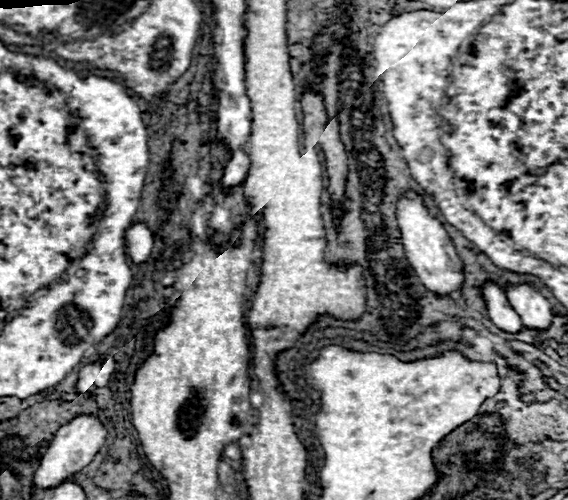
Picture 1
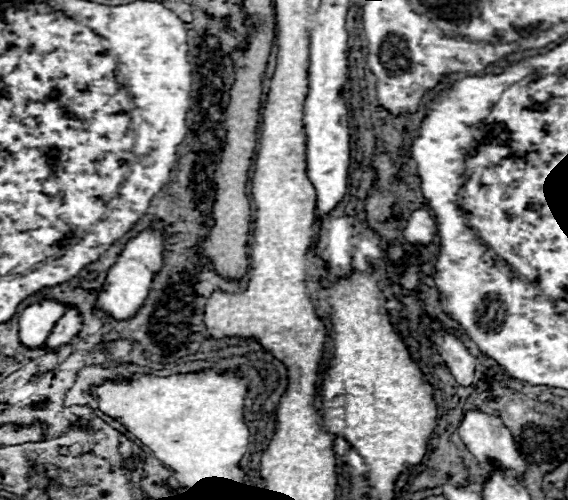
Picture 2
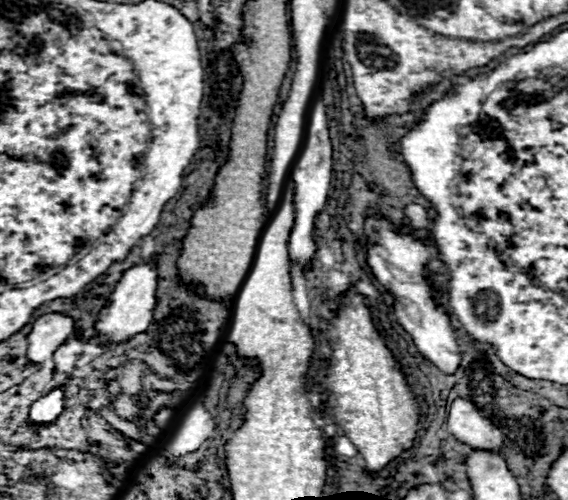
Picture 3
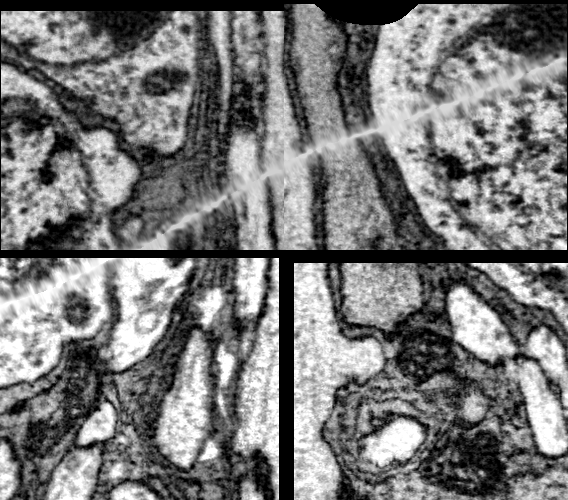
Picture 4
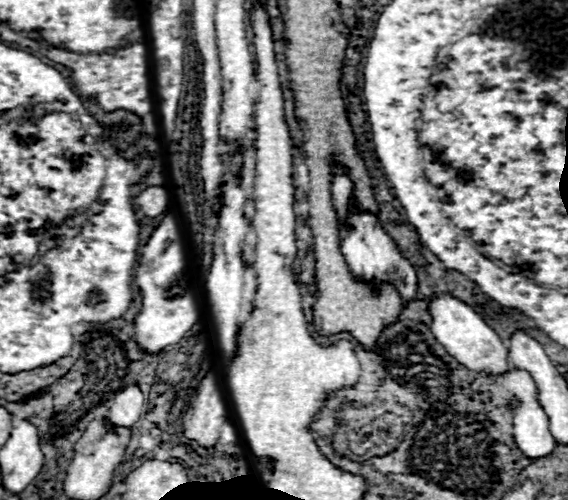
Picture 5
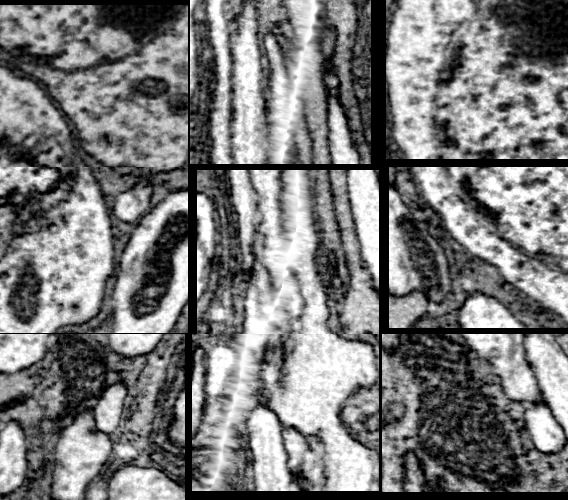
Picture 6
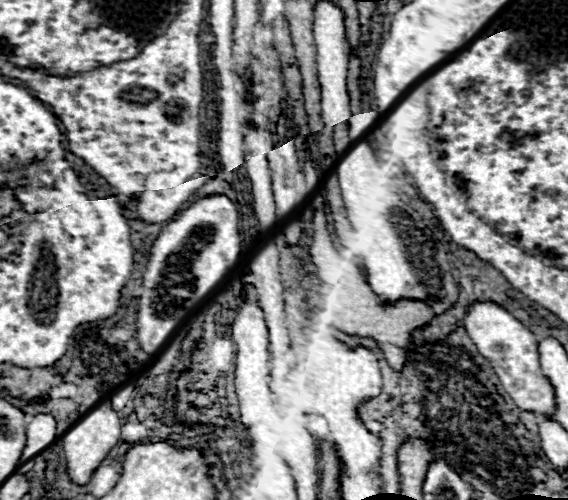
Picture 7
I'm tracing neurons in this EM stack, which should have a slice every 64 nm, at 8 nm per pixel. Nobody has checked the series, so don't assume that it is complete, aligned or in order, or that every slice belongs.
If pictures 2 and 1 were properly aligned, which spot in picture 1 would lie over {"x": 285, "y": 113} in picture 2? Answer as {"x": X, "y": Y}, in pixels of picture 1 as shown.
{"x": 276, "y": 119}

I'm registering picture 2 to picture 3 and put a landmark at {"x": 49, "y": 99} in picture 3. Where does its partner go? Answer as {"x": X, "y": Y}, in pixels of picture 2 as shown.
{"x": 38, "y": 94}

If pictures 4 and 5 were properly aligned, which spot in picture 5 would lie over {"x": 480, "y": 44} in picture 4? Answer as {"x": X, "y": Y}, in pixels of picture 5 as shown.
{"x": 482, "y": 39}

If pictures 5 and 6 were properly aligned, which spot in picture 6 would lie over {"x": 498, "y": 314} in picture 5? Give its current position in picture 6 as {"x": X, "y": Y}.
{"x": 519, "y": 299}

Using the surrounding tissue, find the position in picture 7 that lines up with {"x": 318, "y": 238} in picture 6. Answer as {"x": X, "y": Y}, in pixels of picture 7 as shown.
{"x": 307, "y": 229}

